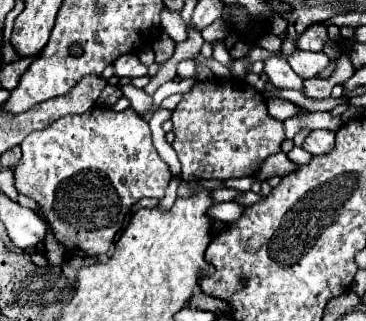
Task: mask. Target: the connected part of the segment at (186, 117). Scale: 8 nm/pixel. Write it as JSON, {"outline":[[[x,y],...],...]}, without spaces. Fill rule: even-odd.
{"outline":[[[206,79],[198,81],[178,103],[176,111],[172,113],[174,123],[174,151],[178,153],[178,159],[182,161],[182,179],[194,181],[194,179],[232,179],[232,177],[250,177],[260,163],[268,157],[280,151],[284,137],[284,127],[280,121],[272,119],[266,113],[266,99],[256,91],[250,83],[244,79]]]}

